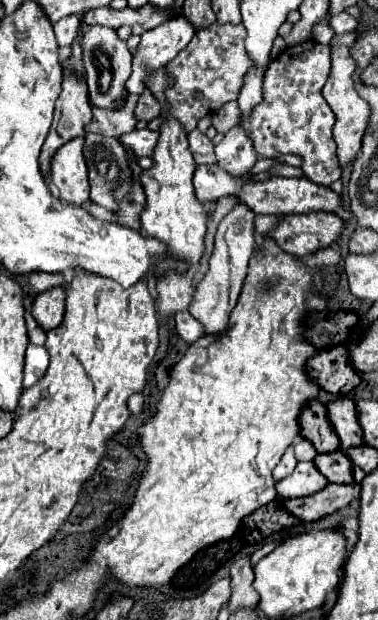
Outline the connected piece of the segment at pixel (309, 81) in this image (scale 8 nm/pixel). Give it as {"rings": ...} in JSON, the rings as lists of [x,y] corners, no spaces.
{"rings":[[[316,40],[286,48],[266,70],[264,100],[254,108],[246,130],[254,140],[260,156],[298,154],[304,158],[304,176],[316,184],[330,186],[340,180],[342,170],[336,160],[336,144],[332,138],[334,112],[322,96],[322,88],[330,74],[330,48]]]}

